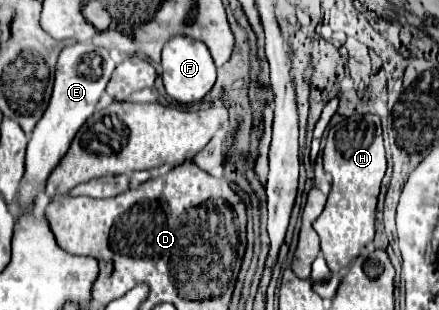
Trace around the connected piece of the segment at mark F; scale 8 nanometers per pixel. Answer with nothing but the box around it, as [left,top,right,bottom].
[162,35,216,103]

